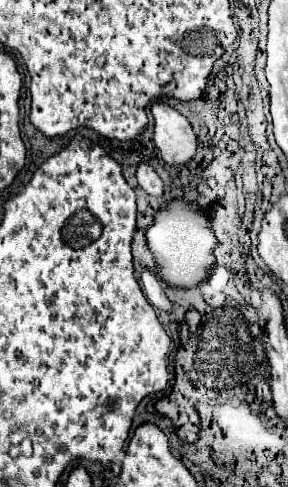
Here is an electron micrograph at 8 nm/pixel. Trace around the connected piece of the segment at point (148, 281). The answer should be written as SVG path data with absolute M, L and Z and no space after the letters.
M143 268L143 272L141 272L141 282L143 282L143 290L145 290L147 300L149 300L155 308L159 308L159 310L163 310L163 312L171 312L173 304L171 304L171 300L165 296L165 292L161 290L161 284L159 284L157 276L155 276L149 268Z

